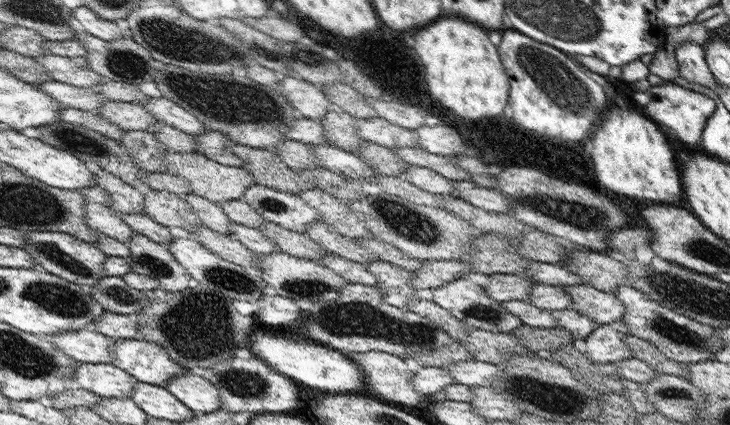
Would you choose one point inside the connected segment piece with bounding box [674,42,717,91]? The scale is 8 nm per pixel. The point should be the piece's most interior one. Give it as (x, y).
(689, 57)

